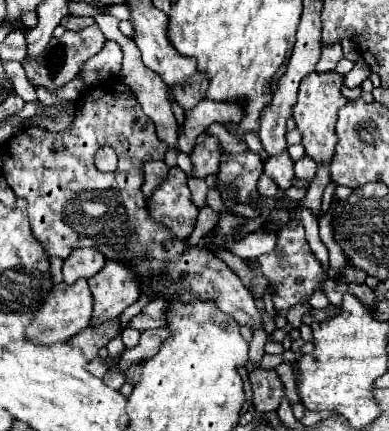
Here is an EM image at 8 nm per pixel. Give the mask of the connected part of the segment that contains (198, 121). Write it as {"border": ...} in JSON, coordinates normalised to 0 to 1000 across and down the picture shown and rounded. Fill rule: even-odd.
{"border":[[[519,230],[499,253],[483,253],[473,262],[473,295],[463,304],[452,346],[468,355],[488,355],[499,332],[545,285],[617,285],[622,276],[622,248],[612,239],[555,239]]]}

